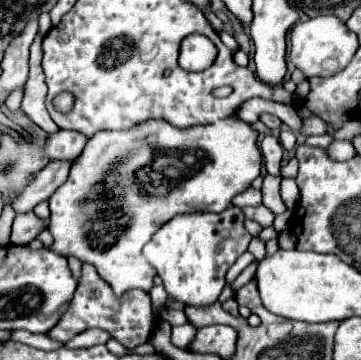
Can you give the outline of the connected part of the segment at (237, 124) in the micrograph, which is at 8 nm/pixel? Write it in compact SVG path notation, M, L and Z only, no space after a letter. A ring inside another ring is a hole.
M236 114L218 120L210 126L188 126L188 128L176 128L170 122L164 120L148 120L142 124L136 124L128 130L120 132L96 132L84 152L76 158L72 164L72 170L68 174L68 180L50 196L50 234L54 236L54 246L62 256L76 256L82 262L90 262L98 274L112 286L114 294L120 296L132 288L140 288L148 292L154 286L156 272L152 266L142 258L142 248L146 242L150 242L152 234L170 218L174 218L180 212L222 212L232 204L232 198L240 192L244 192L252 180L260 174L262 154L256 144L258 132L240 120ZM160 150L176 150L178 154L190 154L188 166L180 166L180 178L178 184L170 186L170 178L176 178L176 166L170 166L170 152ZM106 178L114 178L116 186L110 190L112 202L104 206L98 202L98 192L102 190L102 184Z

